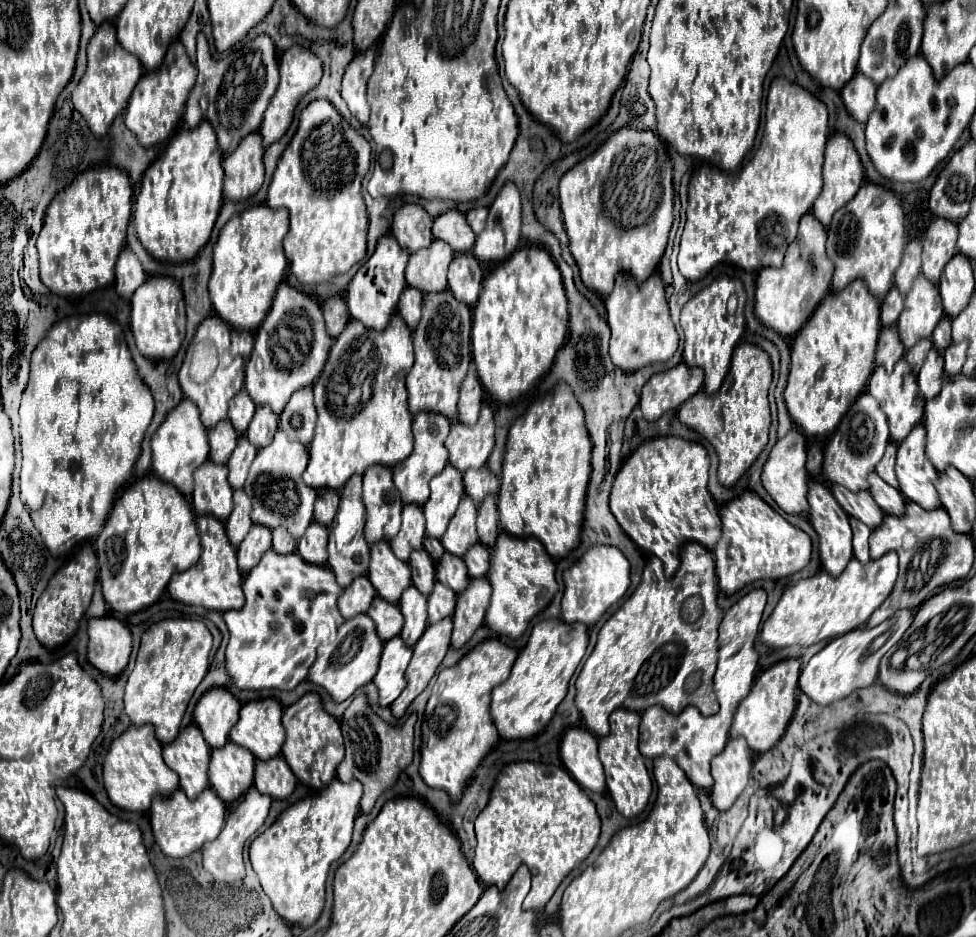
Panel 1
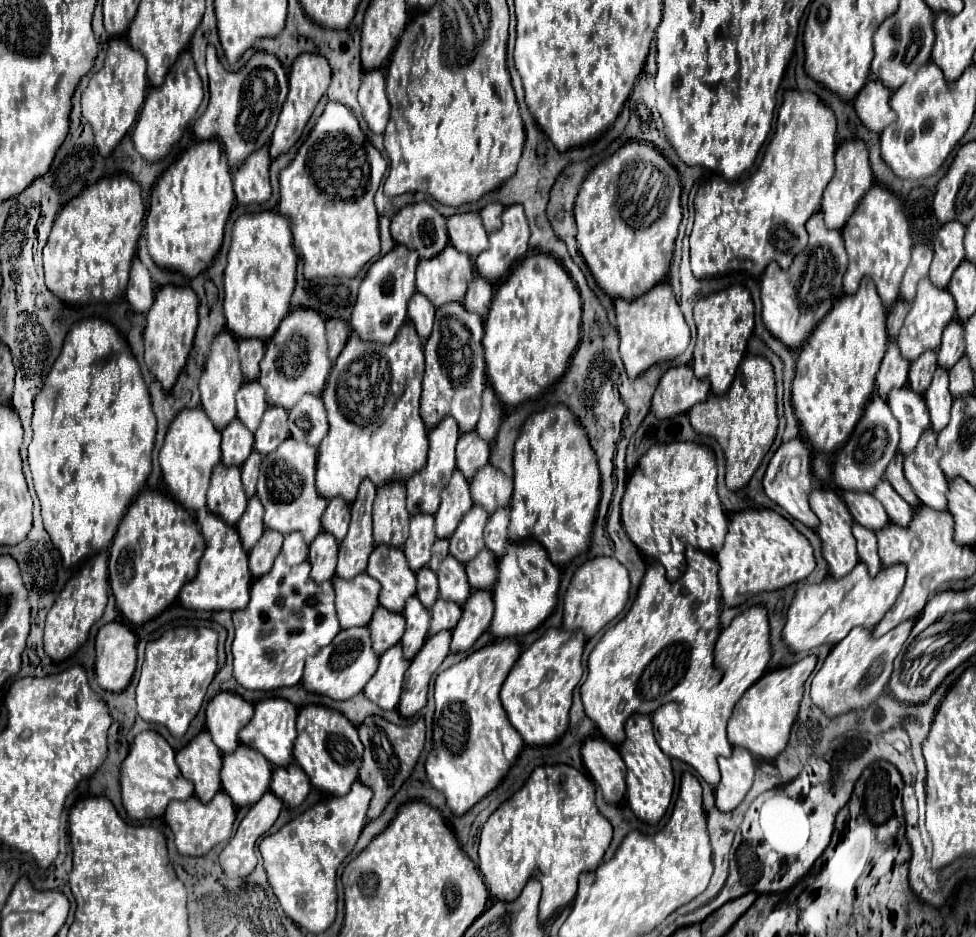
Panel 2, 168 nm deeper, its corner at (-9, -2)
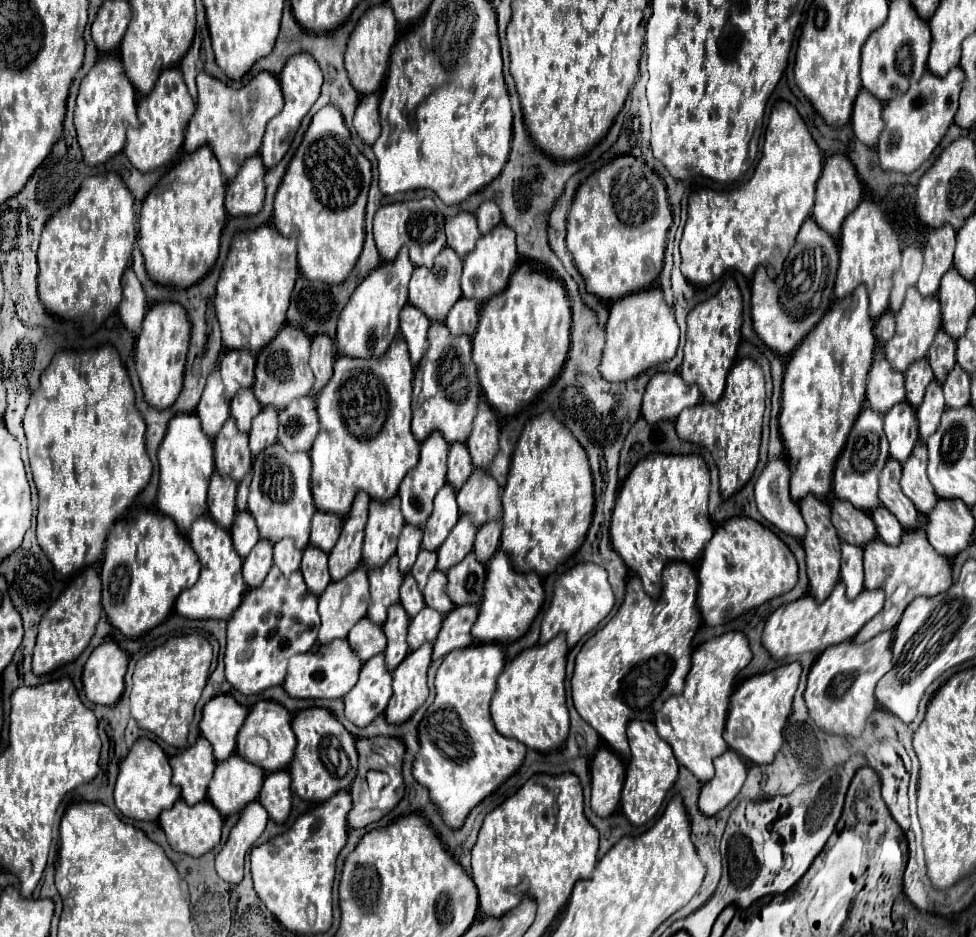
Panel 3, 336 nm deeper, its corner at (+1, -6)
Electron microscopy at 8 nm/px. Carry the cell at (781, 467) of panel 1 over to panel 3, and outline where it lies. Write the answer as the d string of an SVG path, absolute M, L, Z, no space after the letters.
M772 458L764 466L754 486L754 498L760 514L782 532L802 540L806 524L798 504L790 498L790 468L784 458Z

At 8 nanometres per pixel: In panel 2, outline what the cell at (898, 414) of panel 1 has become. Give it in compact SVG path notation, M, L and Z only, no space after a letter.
M908 386L890 392L888 396L890 410L894 418L900 424L900 446L898 450L908 456L916 450L918 438L922 436L924 430L930 428L928 420L928 408L922 396L912 392Z

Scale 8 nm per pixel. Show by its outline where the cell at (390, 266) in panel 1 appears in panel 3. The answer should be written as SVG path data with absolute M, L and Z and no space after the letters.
M402 248L396 260L382 262L362 280L338 318L336 346L340 354L354 358L378 358L388 350L398 332L400 310L408 302L408 280L412 276L412 270L414 266L408 258L408 248Z

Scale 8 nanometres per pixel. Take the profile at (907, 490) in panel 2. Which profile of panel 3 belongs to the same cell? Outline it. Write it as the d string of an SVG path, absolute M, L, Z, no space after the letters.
M890 458L880 472L880 502L900 520L904 530L912 530L918 526L918 510L912 500L900 490L900 470L900 462Z

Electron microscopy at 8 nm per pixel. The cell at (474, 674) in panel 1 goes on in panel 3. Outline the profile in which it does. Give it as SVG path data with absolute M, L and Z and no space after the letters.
M498 644L468 646L450 652L434 678L436 698L420 722L420 752L412 776L428 788L448 828L460 828L468 812L492 794L522 764L526 746L502 736L490 718L490 700L504 668L504 650Z

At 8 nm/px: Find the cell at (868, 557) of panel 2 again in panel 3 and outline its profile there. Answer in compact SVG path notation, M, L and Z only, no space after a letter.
M842 544L842 570L840 580L846 584L846 596L854 600L864 590L864 562L862 548L854 544Z

